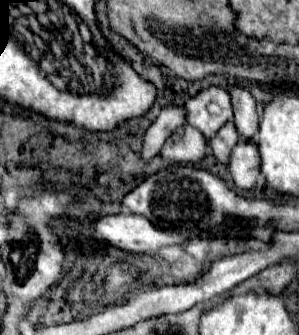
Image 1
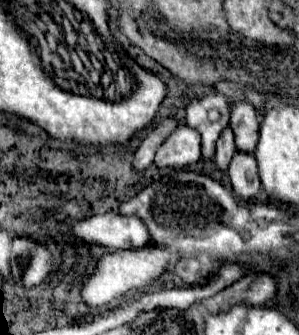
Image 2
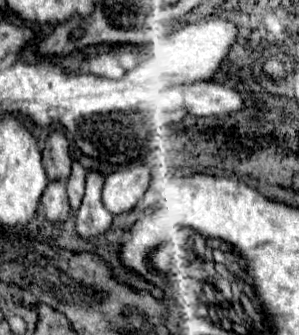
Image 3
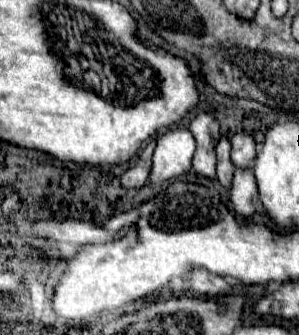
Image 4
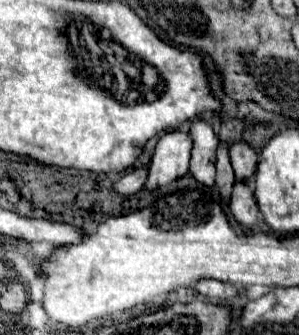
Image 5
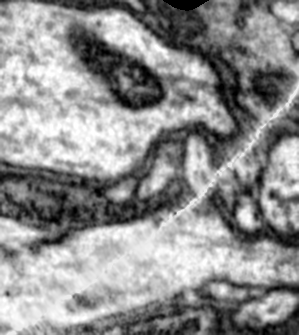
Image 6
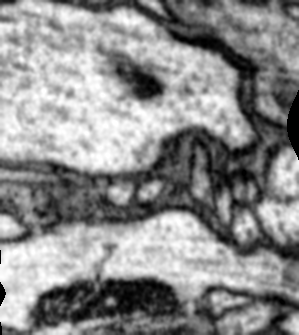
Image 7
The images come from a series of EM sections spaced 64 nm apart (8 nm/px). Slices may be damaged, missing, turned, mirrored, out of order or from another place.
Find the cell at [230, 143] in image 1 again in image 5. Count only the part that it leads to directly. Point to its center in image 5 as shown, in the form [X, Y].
[226, 179]

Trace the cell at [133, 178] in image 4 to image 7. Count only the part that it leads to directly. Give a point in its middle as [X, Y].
[120, 195]

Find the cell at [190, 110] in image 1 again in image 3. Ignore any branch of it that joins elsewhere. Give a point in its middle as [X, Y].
[91, 218]

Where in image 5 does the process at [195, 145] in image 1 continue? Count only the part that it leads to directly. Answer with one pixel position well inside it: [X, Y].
[170, 161]

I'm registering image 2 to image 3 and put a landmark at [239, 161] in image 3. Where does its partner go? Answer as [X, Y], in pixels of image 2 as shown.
[59, 170]

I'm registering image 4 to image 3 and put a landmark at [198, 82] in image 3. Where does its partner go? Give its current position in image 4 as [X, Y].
[102, 248]

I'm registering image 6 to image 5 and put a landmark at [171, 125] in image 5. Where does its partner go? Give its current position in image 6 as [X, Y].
[167, 129]

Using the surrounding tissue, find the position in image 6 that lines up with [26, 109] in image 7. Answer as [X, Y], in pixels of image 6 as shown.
[22, 113]

